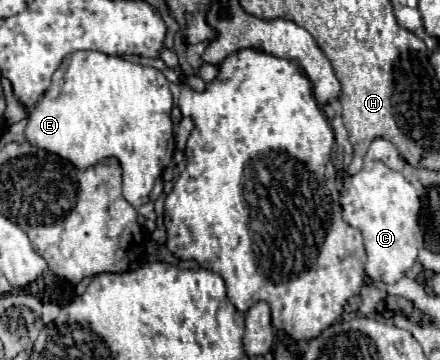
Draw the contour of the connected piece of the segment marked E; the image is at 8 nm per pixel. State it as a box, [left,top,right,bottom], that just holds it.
[25,52,175,208]

